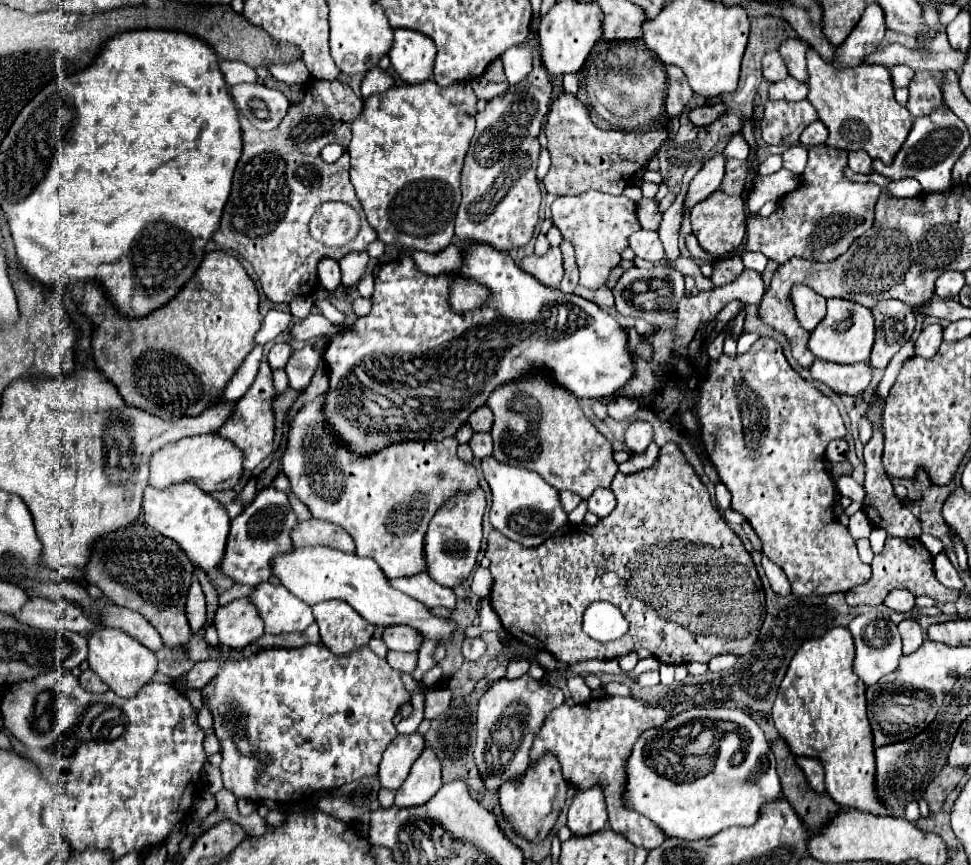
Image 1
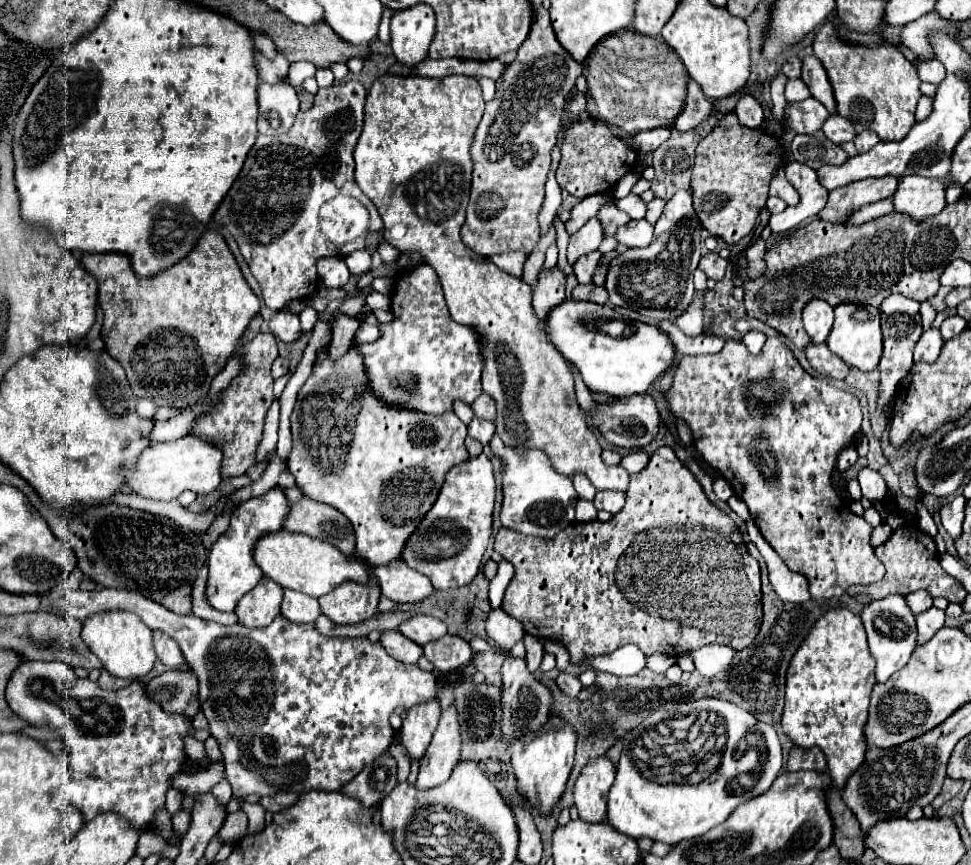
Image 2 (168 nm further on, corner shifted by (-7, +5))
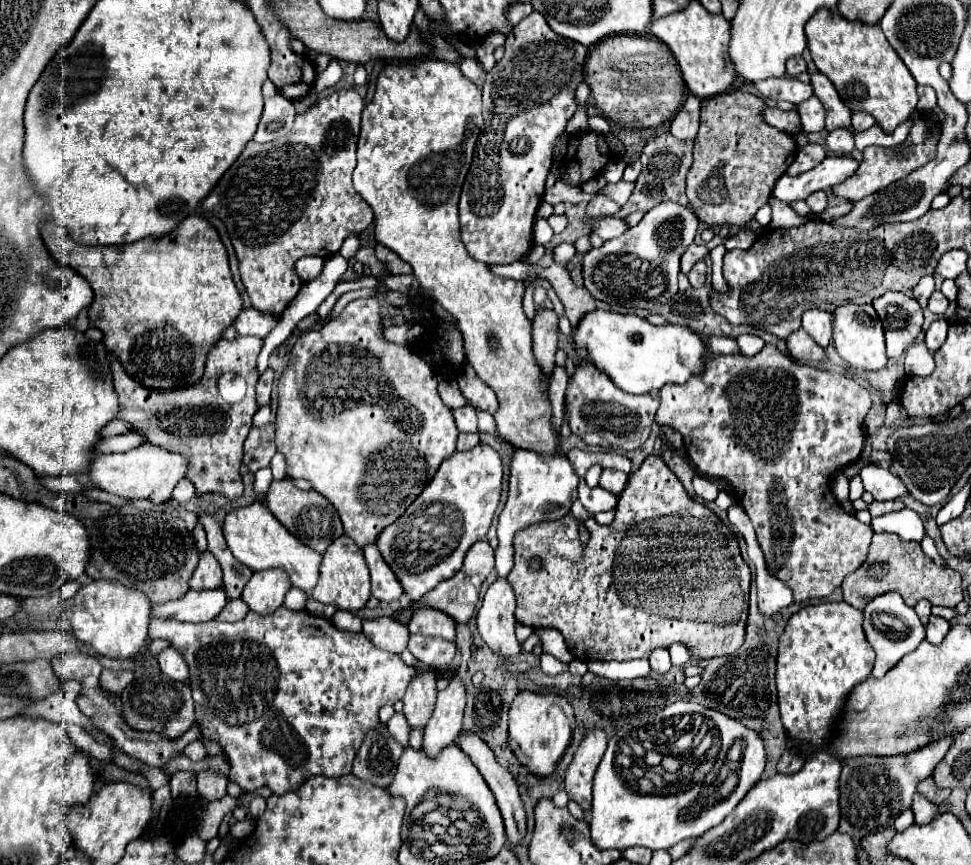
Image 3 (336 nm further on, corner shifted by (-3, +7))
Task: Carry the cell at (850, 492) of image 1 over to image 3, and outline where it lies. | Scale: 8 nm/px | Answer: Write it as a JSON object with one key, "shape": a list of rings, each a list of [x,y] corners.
{"shape":[[[867,465],[861,469],[861,479],[865,485],[865,491],[869,491],[877,501],[887,499],[899,499],[905,497],[909,491],[903,485],[903,481],[895,475],[891,475],[885,467],[879,465]]]}

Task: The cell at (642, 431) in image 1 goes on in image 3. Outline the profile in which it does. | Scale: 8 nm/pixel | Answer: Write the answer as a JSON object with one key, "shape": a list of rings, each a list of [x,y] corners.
{"shape":[[[583,361],[581,367],[575,369],[575,375],[571,377],[567,387],[565,401],[573,433],[577,433],[587,445],[599,445],[621,451],[633,451],[647,441],[655,419],[655,411],[659,407],[659,399],[653,395],[623,393],[611,381],[607,381],[603,373],[595,373],[595,369],[587,365],[587,361]]]}

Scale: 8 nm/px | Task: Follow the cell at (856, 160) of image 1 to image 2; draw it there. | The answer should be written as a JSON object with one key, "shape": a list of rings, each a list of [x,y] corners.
{"shape":[[[861,131],[853,143],[859,153],[867,153],[875,143],[879,143],[879,137],[875,135],[875,131]]]}

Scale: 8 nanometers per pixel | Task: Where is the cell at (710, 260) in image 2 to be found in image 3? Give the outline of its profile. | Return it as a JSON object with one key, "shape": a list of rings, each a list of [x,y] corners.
{"shape":[[[695,243],[689,245],[687,253],[683,253],[683,267],[681,267],[681,271],[683,271],[683,273],[689,273],[691,267],[693,267],[697,261],[703,261],[707,255],[709,255],[709,249],[707,249],[705,245],[695,245]]]}

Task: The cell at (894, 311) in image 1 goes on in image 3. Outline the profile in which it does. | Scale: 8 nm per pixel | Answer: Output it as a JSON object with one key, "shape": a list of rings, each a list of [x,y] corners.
{"shape":[[[893,291],[877,297],[873,301],[873,307],[885,329],[887,357],[897,361],[921,333],[923,311],[913,297]]]}

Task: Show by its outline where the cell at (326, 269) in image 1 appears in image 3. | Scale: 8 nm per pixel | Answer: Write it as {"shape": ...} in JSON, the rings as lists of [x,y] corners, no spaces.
{"shape":[[[303,257],[303,259],[297,261],[295,269],[297,269],[301,281],[307,283],[307,281],[311,281],[311,279],[315,279],[315,277],[321,275],[323,265],[325,265],[323,257]]]}

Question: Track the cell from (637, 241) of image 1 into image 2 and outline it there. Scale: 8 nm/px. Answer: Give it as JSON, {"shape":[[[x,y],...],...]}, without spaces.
{"shape":[[[631,219],[627,225],[619,227],[615,239],[627,247],[647,247],[653,239],[653,225],[645,219]]]}

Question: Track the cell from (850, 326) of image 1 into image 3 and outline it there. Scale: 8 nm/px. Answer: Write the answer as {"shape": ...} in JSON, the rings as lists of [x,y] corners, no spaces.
{"shape":[[[841,305],[833,311],[833,343],[841,359],[857,371],[879,371],[887,365],[885,337],[873,305]]]}

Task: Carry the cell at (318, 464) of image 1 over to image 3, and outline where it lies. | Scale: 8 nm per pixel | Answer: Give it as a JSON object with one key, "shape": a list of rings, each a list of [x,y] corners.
{"shape":[[[377,297],[351,301],[337,319],[327,321],[321,329],[307,331],[299,337],[299,341],[291,349],[289,363],[287,363],[285,371],[281,373],[279,383],[277,383],[277,387],[279,387],[279,407],[277,407],[277,415],[275,415],[275,445],[277,445],[277,451],[285,455],[287,477],[309,481],[311,487],[317,493],[321,493],[337,509],[337,513],[343,521],[345,533],[355,541],[355,545],[359,549],[367,547],[369,543],[377,543],[379,533],[385,527],[389,527],[391,523],[395,523],[405,513],[405,509],[431,483],[431,477],[437,473],[439,465],[447,457],[451,457],[451,453],[455,451],[457,435],[459,435],[455,419],[453,419],[453,411],[443,405],[443,401],[437,393],[437,379],[435,379],[435,373],[431,371],[431,367],[419,355],[415,355],[411,349],[407,349],[405,345],[395,345],[395,343],[383,341],[381,327],[383,325],[381,325],[381,311],[379,311]]]}

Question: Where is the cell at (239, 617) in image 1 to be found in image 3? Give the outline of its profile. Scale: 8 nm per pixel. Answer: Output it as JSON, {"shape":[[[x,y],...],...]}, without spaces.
{"shape":[[[281,569],[257,571],[247,581],[241,593],[241,601],[245,601],[247,607],[259,615],[271,615],[277,607],[283,605],[283,597],[289,589],[289,577]]]}

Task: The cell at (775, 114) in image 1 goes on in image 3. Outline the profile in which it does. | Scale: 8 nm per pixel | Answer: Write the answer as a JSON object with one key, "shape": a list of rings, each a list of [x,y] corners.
{"shape":[[[811,95],[807,101],[803,101],[799,107],[799,117],[801,117],[801,127],[805,133],[815,133],[815,131],[823,131],[825,129],[825,107],[821,105],[821,101]]]}

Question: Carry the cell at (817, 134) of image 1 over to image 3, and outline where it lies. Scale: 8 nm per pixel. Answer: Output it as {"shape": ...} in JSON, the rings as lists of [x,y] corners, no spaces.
{"shape":[[[833,129],[827,133],[827,149],[831,149],[835,155],[851,155],[855,149],[853,135],[849,129]]]}

